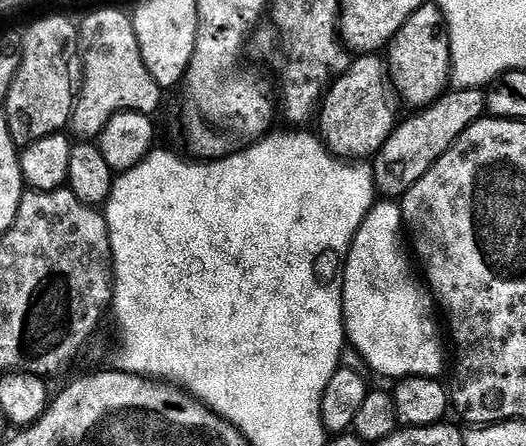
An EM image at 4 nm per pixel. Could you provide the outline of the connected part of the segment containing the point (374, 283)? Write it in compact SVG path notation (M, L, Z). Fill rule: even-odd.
M389 198L374 203L373 209L369 211L367 218L359 226L345 263L345 277L343 278L345 334L348 343L352 347L354 344L358 354L381 376L397 376L396 378L432 376L437 378L442 375L440 372L445 368L447 340L443 335L442 325L441 328L437 325L439 308L435 303L435 297L430 292L428 283L419 275L407 251L407 240L403 235L404 226L405 219L401 216L400 203Z

